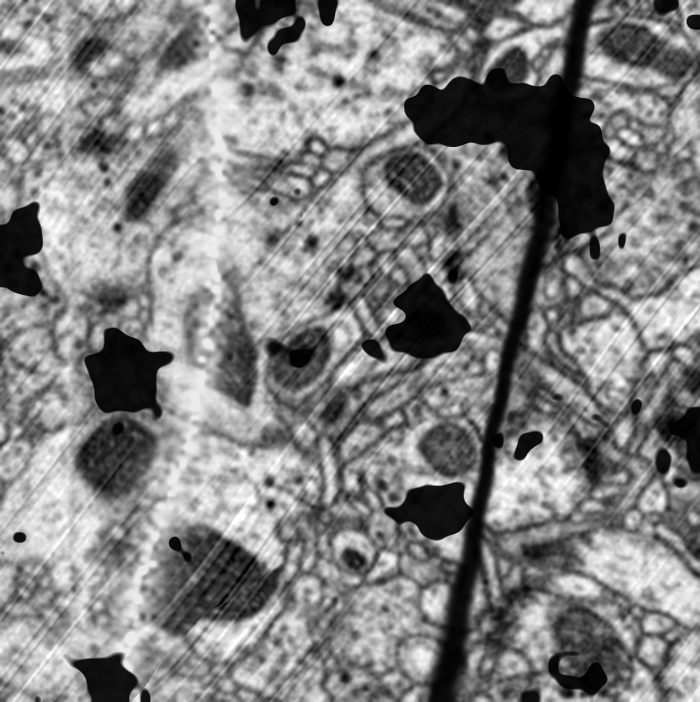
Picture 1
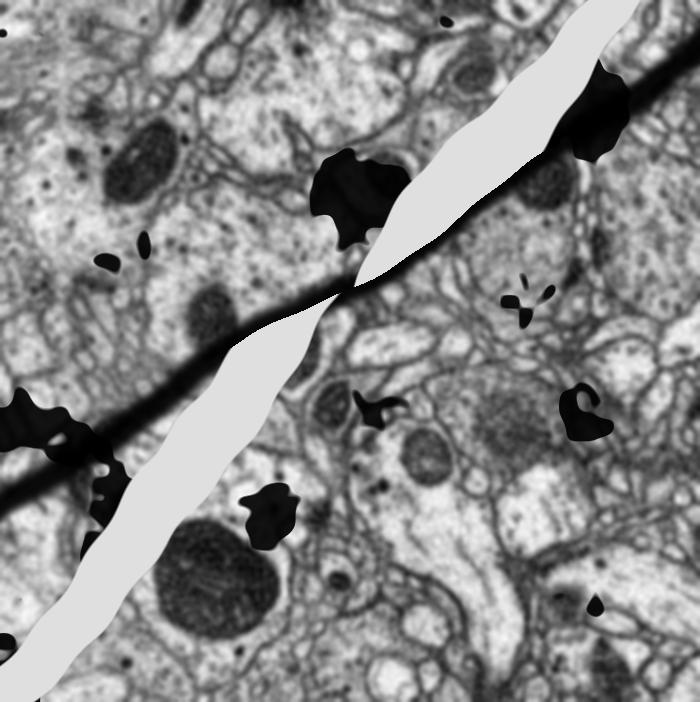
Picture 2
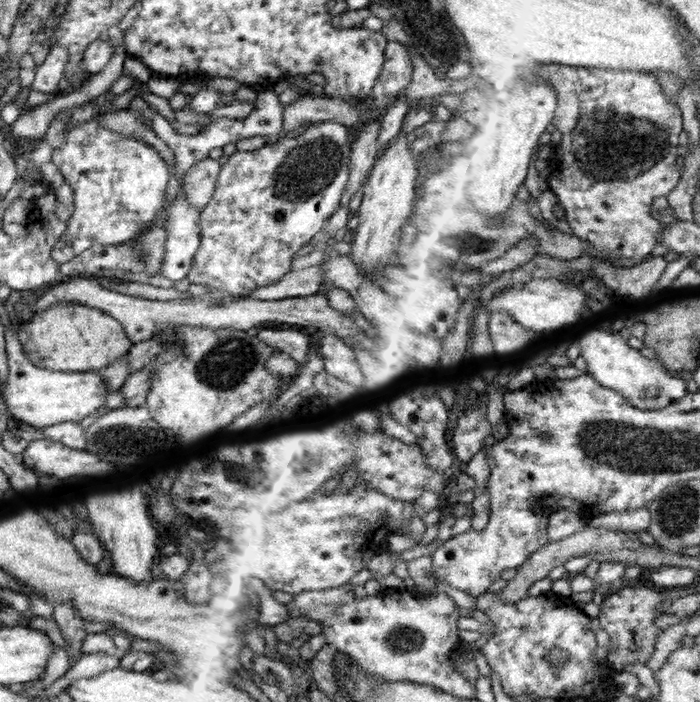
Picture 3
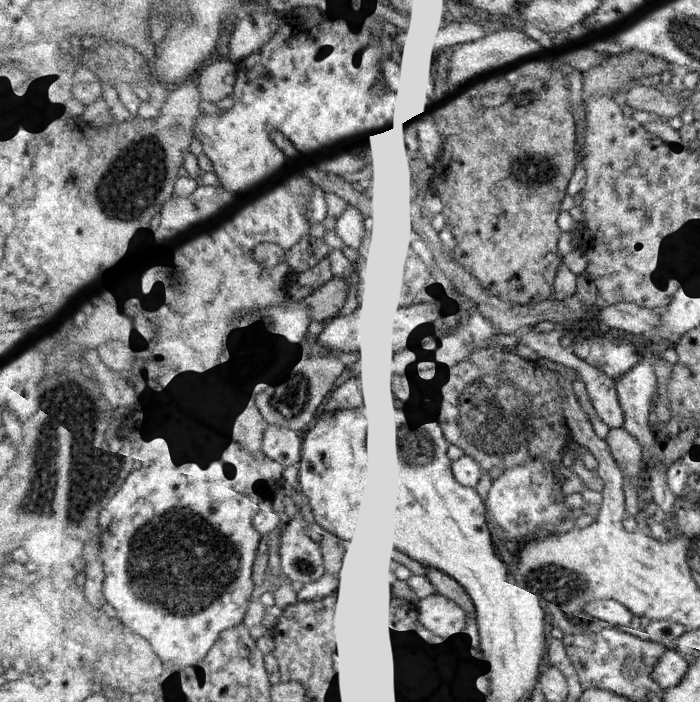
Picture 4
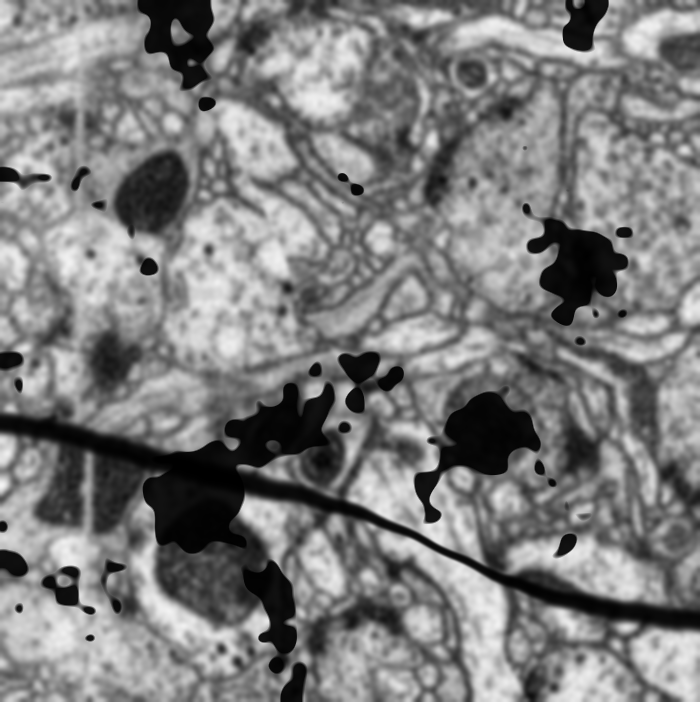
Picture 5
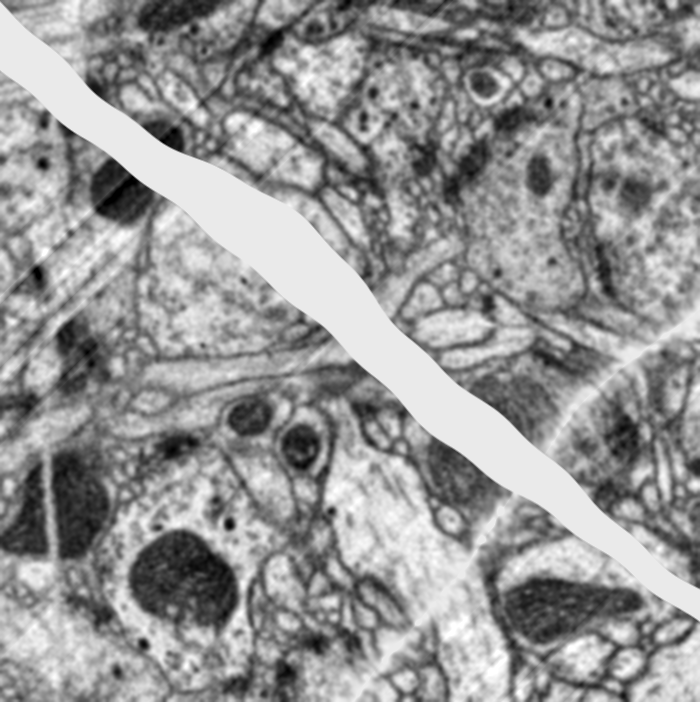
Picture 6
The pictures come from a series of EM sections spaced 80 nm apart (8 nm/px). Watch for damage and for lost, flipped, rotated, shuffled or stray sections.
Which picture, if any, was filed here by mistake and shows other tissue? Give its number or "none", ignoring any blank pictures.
3

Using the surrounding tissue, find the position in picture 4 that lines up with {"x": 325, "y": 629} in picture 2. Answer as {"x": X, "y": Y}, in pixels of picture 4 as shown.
{"x": 288, "y": 611}

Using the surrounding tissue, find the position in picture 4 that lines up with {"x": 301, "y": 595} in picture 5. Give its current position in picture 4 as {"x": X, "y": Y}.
{"x": 270, "y": 583}

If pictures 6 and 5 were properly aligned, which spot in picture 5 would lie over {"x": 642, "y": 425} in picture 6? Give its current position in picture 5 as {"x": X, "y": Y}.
{"x": 613, "y": 439}

